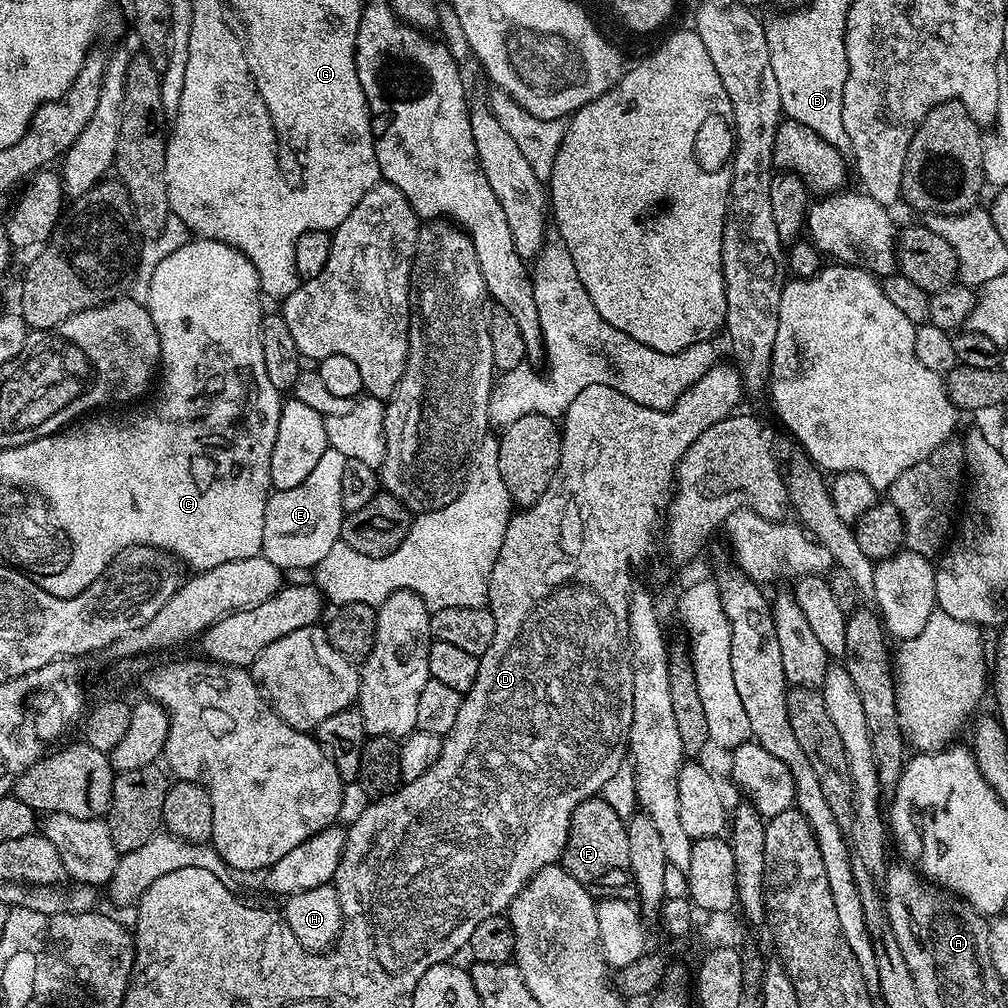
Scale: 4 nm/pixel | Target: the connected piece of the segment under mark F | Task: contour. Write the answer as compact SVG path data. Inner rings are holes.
M601 795L592 796L574 810L570 818L570 830L566 838L566 846L562 857L562 866L578 883L583 884L589 890L595 890L601 897L616 898L624 891L633 887L632 871L630 870L630 838L626 820L614 812L613 807L606 802Z

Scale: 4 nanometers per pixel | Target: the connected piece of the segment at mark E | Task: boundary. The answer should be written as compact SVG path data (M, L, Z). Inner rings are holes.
M328 447L314 470L298 486L269 495L262 526L261 556L281 570L312 570L326 558L330 546L341 543L340 527L346 515L342 506L342 474L347 461L338 450Z

